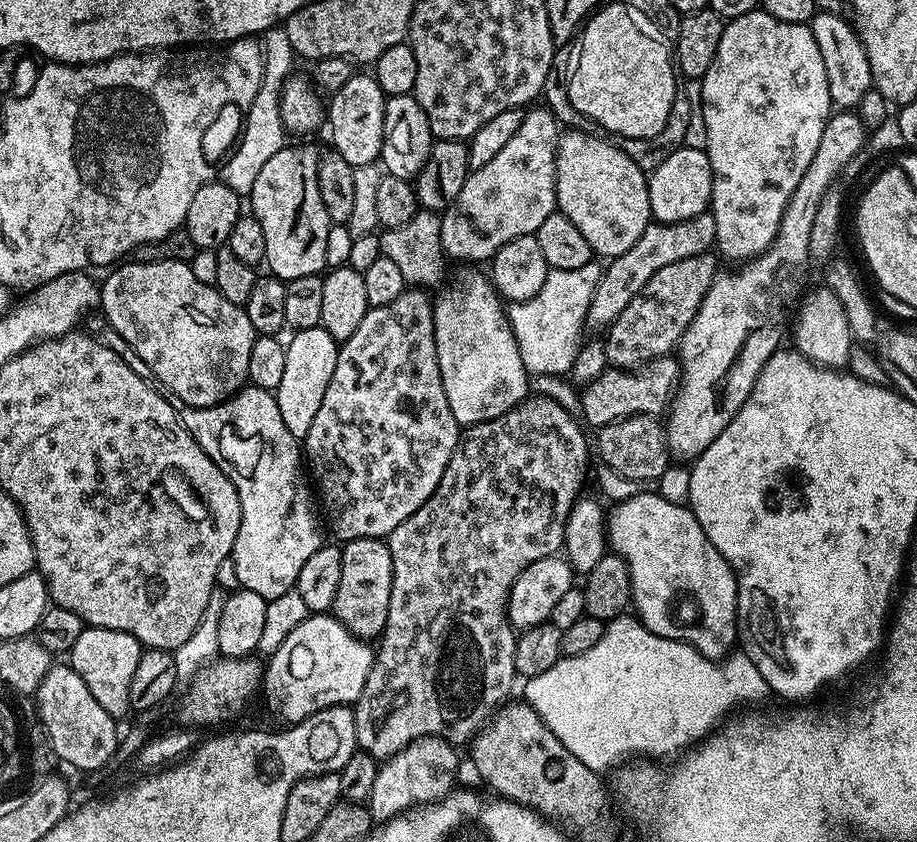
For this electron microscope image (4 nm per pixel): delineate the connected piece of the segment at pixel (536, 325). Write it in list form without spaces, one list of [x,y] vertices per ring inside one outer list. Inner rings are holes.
[[[593,262],[578,266],[576,270],[549,271],[546,282],[542,282],[542,290],[529,300],[522,300],[511,305],[506,315],[512,326],[512,336],[520,351],[525,372],[532,374],[532,348],[556,348],[556,344],[566,346],[564,336],[570,330],[580,330],[586,322],[590,298],[594,298],[596,283],[600,281],[601,265]]]

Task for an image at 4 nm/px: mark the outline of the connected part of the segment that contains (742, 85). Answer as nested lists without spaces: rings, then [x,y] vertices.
[[[753,10],[741,16],[733,16],[725,23],[722,39],[718,42],[718,54],[714,54],[714,62],[710,62],[710,70],[706,70],[698,87],[700,87],[698,110],[706,122],[706,151],[712,167],[710,211],[716,222],[714,248],[721,257],[724,255],[728,260],[752,262],[763,255],[771,244],[775,243],[784,211],[794,194],[794,190],[798,190],[798,182],[802,182],[802,174],[806,174],[806,166],[810,166],[810,162],[814,162],[814,154],[818,154],[818,142],[822,142],[822,130],[826,130],[828,117],[834,111],[830,98],[830,86],[826,86],[826,66],[822,63],[822,53],[818,51],[818,42],[814,42],[814,34],[808,24],[782,22],[771,16],[769,12]]]

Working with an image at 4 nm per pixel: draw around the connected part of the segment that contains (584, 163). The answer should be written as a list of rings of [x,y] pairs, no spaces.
[[[568,130],[561,135],[560,146],[556,152],[556,207],[566,218],[570,218],[570,222],[574,222],[574,226],[578,226],[582,238],[586,238],[586,242],[590,242],[592,251],[597,257],[615,258],[626,254],[626,250],[630,250],[630,246],[634,246],[634,242],[638,242],[638,238],[642,238],[646,226],[653,223],[654,217],[650,210],[650,198],[648,197],[648,176],[620,149],[619,143],[613,142],[611,139],[608,139],[609,141],[599,140],[598,137],[587,136],[586,133],[587,131],[584,130]]]

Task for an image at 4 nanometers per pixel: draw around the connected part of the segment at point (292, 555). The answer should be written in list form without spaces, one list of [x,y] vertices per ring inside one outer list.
[[[245,386],[236,395],[209,408],[195,408],[184,404],[182,398],[178,398],[178,394],[174,394],[174,390],[169,388],[164,388],[162,395],[172,408],[178,410],[180,423],[196,439],[198,446],[202,446],[205,454],[218,465],[222,474],[226,474],[226,478],[230,478],[230,482],[238,490],[240,525],[230,557],[230,568],[232,564],[236,571],[237,585],[254,590],[254,594],[269,602],[275,602],[287,592],[291,593],[295,589],[298,574],[302,574],[302,566],[306,566],[306,558],[310,558],[310,554],[322,547],[322,539],[320,540],[320,524],[312,509],[314,492],[302,467],[302,444],[294,438],[294,434],[290,434],[290,430],[280,428],[282,414],[278,414],[275,395],[267,388]]]

